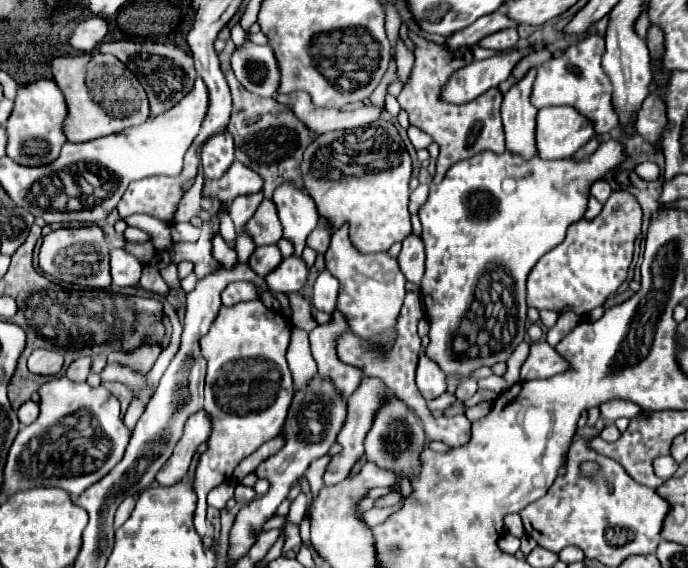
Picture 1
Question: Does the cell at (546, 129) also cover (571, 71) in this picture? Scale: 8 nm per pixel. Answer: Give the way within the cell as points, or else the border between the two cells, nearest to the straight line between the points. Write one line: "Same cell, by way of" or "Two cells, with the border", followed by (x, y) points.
Two cells, with the border (538, 110), (550, 106), (572, 107), (583, 117), (586, 117), (590, 124), (593, 124), (596, 136)

